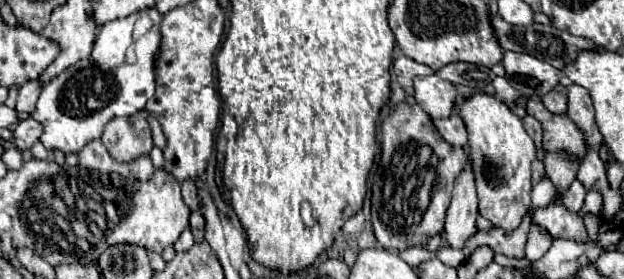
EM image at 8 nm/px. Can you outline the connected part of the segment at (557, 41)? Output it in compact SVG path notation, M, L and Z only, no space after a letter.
M491 16L491 26L493 32L497 36L497 42L503 50L521 50L525 54L533 54L535 58L541 58L543 62L549 62L551 66L557 66L557 70L563 70L567 64L575 62L577 56L583 50L601 50L601 46L593 44L589 38L581 38L581 36L573 36L565 30L555 28L553 24L531 24L531 26L513 26L507 24L501 16Z

